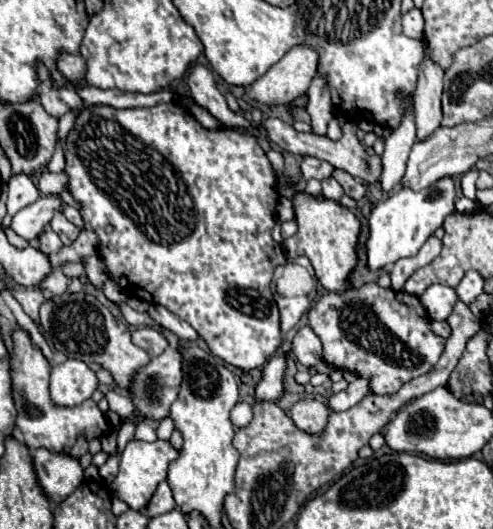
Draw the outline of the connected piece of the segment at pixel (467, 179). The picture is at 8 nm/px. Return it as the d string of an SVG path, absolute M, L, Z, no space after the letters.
M469 170L463 174L461 178L461 190L463 190L463 196L467 198L473 198L475 200L475 180L477 180L477 170Z

